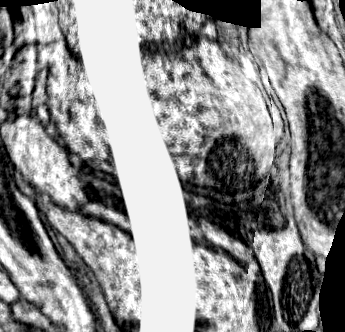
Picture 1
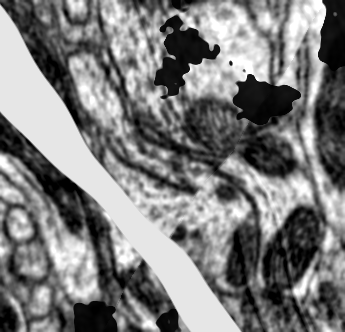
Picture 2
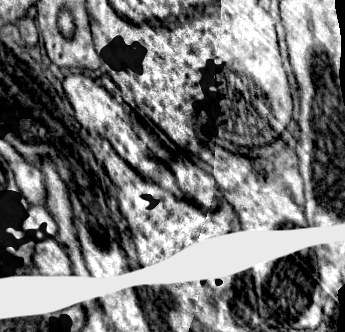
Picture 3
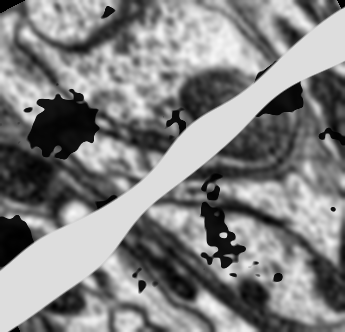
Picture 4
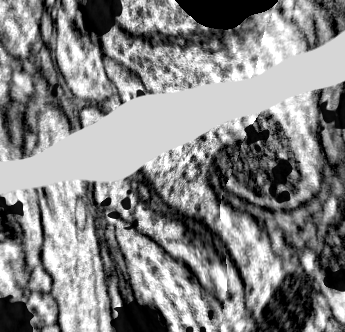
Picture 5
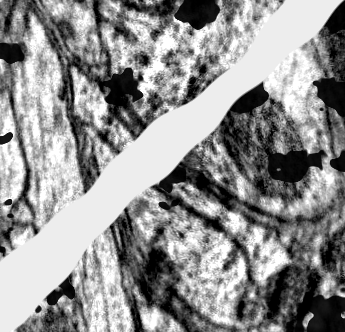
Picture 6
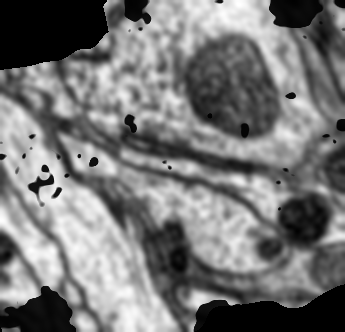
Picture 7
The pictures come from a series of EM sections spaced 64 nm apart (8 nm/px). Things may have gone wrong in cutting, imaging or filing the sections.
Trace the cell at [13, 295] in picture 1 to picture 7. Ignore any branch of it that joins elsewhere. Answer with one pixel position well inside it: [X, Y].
[72, 293]

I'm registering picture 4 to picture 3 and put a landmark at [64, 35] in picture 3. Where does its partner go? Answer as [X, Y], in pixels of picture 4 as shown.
[29, 95]

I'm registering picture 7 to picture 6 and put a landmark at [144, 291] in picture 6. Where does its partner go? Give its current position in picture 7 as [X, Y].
[173, 273]

